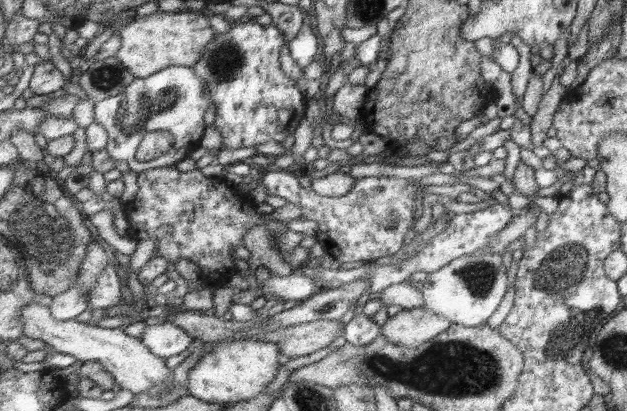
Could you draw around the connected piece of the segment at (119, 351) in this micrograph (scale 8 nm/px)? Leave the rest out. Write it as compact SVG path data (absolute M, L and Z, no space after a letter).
M30 302L22 310L22 321L24 321L22 336L39 338L45 344L52 346L55 351L70 354L82 362L100 362L104 370L112 374L118 386L124 390L130 390L134 395L145 393L146 390L152 389L160 382L168 382L172 376L172 369L166 365L165 358L155 355L140 339L126 334L121 328L90 326L76 319L58 322L50 306L40 302Z

